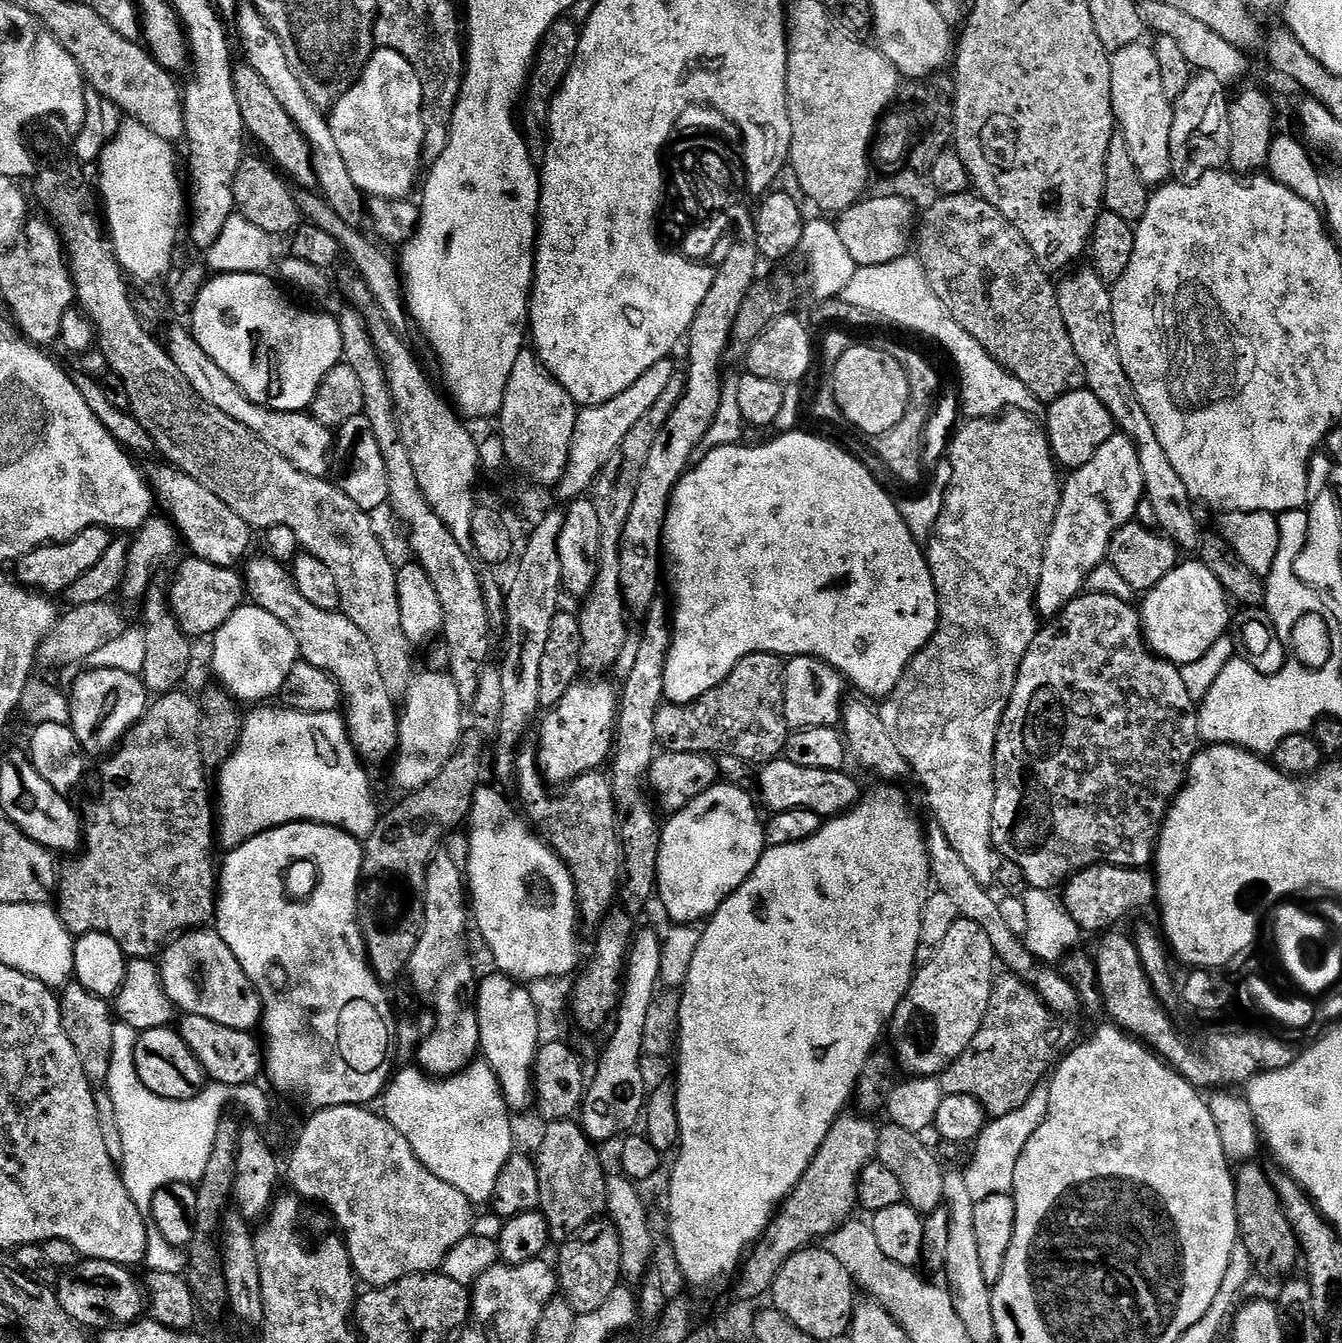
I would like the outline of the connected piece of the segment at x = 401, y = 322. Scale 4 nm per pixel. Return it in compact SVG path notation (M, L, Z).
M296 188L294 195L296 197L297 208L301 217L311 227L318 230L326 230L335 238L342 249L343 255L352 259L354 267L360 271L359 279L366 286L370 286L370 292L374 294L374 300L377 306L382 310L382 314L390 322L390 326L398 333L399 336L407 337L408 331L413 331L414 321L408 314L406 301L404 298L404 285L402 283L402 273L395 259L391 260L386 253L382 252L376 245L371 244L366 237L360 233L359 227L342 222L338 214L329 206L327 200L315 191L306 188Z

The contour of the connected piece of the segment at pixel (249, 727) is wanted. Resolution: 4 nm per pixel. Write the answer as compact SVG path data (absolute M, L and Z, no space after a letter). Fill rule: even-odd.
M256 706L243 722L242 738L236 752L220 765L220 800L218 796L218 836L224 839L225 849L239 848L252 836L283 824L328 824L367 841L376 828L378 811L372 797L372 784L363 772L362 761L348 735L345 717L339 711L326 714L306 714L293 708Z

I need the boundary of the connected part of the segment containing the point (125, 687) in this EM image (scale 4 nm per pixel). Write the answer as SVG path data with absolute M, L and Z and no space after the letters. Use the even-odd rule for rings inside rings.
M108 666L80 675L70 691L69 701L72 718L70 727L87 755L94 758L107 755L123 741L129 729L147 712L150 693L139 675Z

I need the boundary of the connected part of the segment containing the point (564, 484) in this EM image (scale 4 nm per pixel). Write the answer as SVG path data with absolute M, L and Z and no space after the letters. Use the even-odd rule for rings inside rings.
M671 363L656 364L634 386L597 408L585 407L579 413L574 426L572 445L569 448L568 465L558 485L560 496L565 502L581 499L595 485L608 463L613 463L622 445L637 431L636 428L652 412L652 407L664 396L664 391L672 384Z

